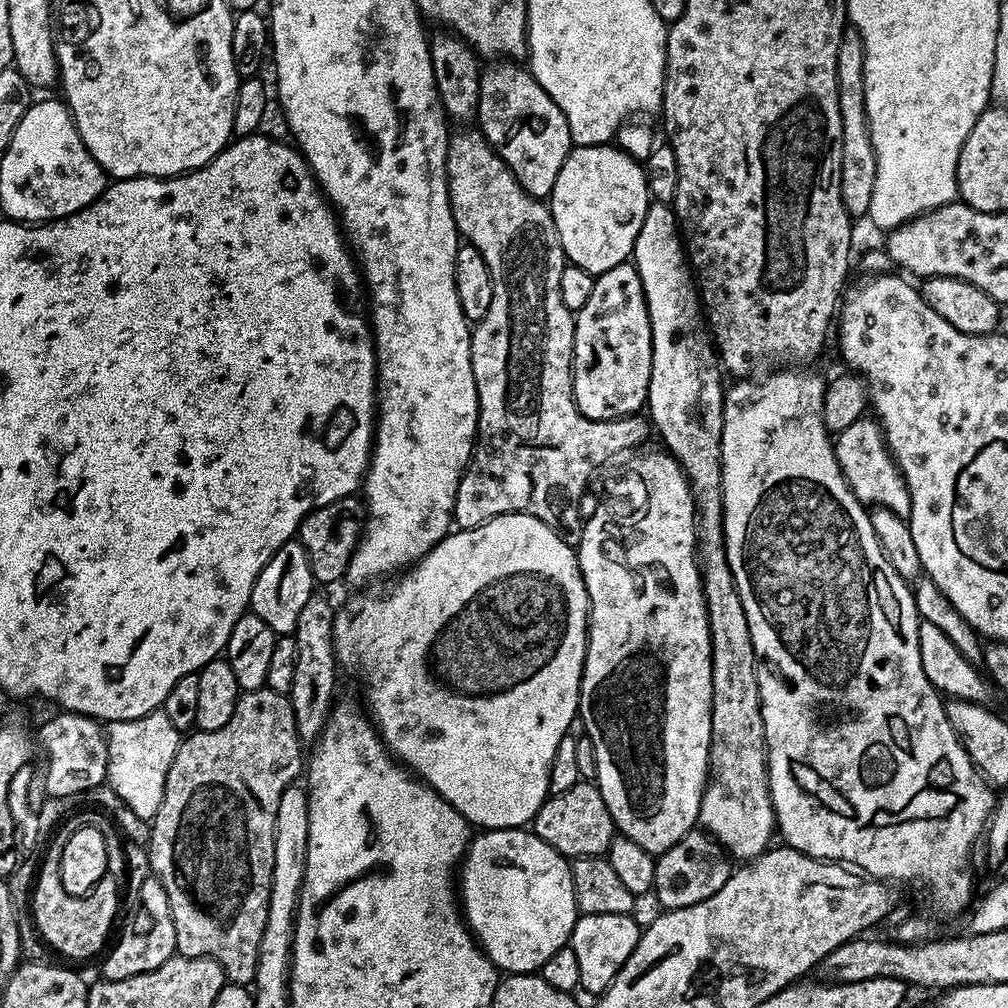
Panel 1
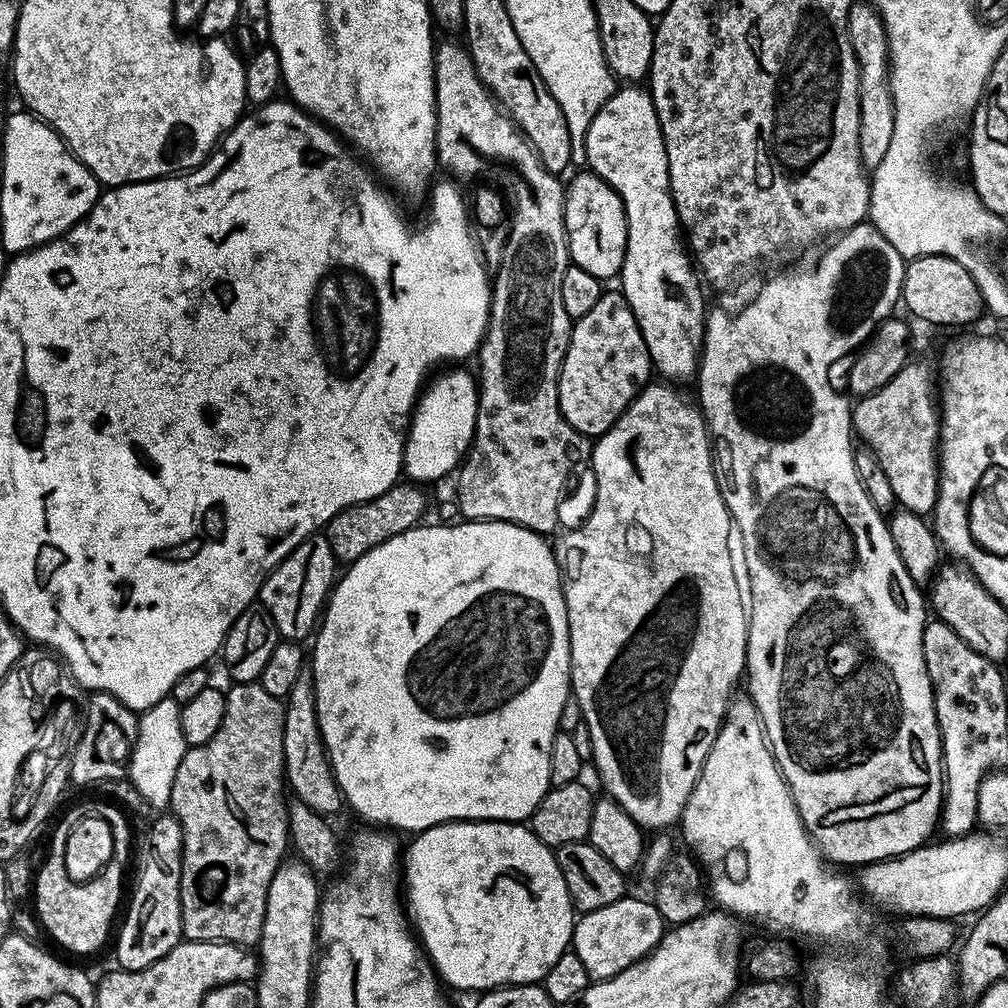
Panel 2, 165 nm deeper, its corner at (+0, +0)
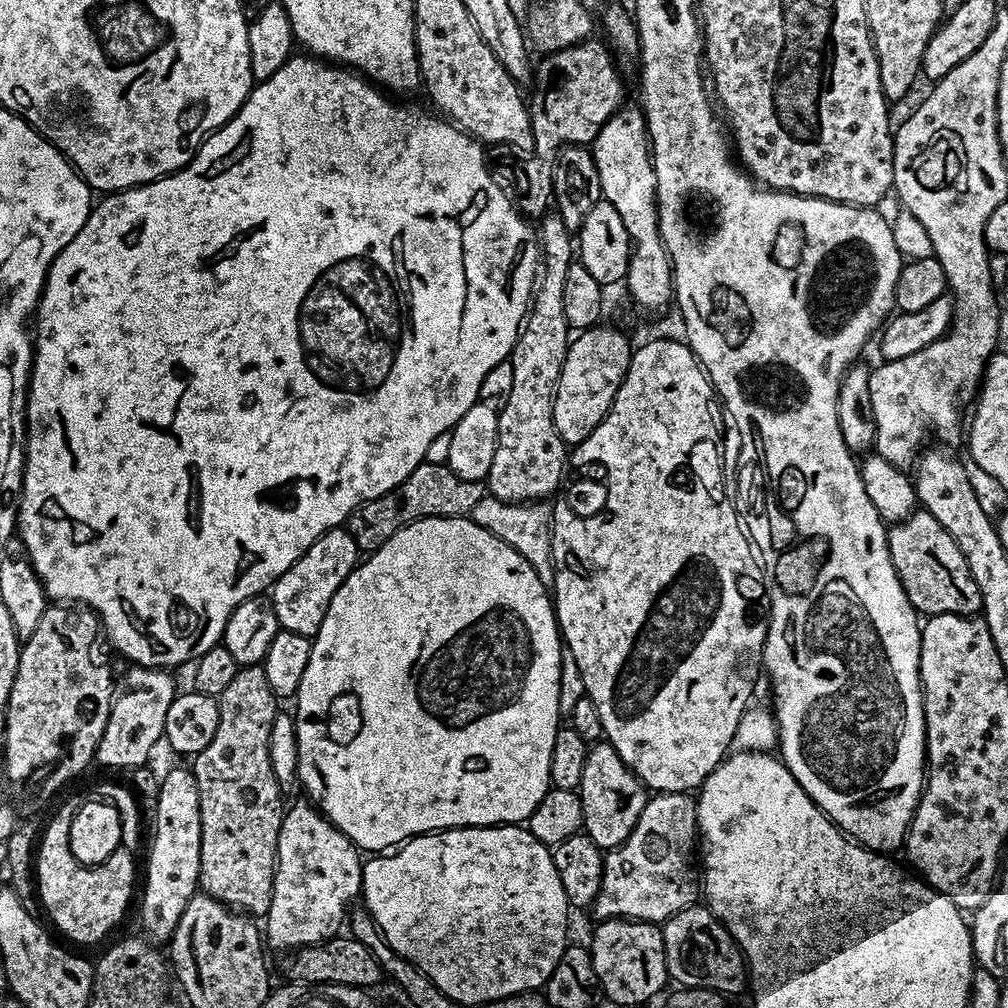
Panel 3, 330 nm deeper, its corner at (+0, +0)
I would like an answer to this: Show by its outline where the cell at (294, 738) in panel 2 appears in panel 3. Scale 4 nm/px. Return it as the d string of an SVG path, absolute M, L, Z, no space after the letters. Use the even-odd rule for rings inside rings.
M300 798L285 811L278 830L276 873L266 917L267 939L284 940L288 950L295 950L335 937L336 927L343 920L345 923L348 903L361 895L363 873L361 849L329 823L319 808Z

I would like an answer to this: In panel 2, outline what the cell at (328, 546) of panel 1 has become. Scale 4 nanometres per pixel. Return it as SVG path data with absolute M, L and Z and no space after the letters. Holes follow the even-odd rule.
M398 482L386 494L334 514L326 525L326 535L337 561L344 566L352 564L362 558L362 554L374 550L374 546L417 527L425 519L424 511L428 508L428 496L420 488L423 487L416 482Z

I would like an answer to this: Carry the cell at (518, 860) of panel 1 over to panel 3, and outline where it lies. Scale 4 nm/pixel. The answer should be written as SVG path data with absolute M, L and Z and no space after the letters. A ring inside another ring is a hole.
M493 824L486 828L446 828L422 836L413 836L412 839L399 845L391 854L376 854L365 859L363 866L364 873L360 883L363 907L371 914L372 921L384 935L384 941L398 955L415 964L421 972L425 972L434 982L434 986L438 986L438 990L445 992L449 998L456 1001L457 1005L483 1006L488 1000L543 989L558 958L562 958L565 948L570 943L570 937L568 937L570 905L566 898L566 890L562 890L562 882L558 879L558 870L554 870L552 848L538 842L538 838L534 838L534 834L520 824Z

